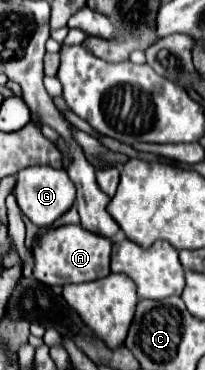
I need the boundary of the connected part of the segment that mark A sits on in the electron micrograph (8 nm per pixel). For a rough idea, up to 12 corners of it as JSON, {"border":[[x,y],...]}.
{"border":[[80,225],[44,233],[32,249],[44,285],[110,273],[112,241]]}

